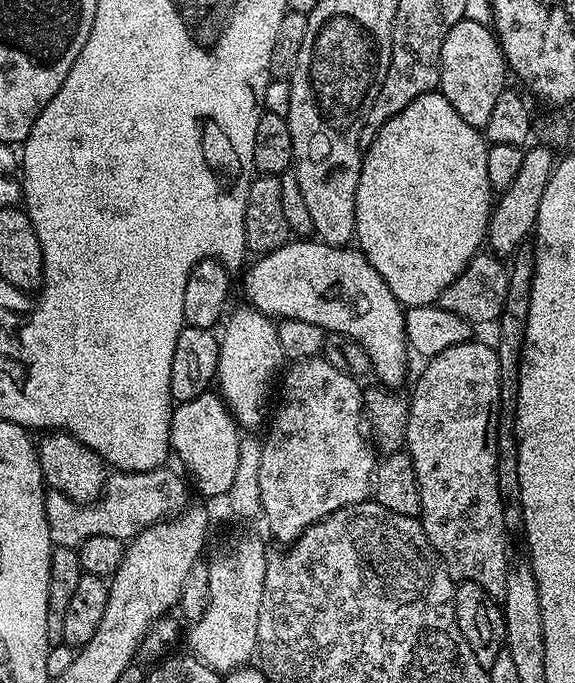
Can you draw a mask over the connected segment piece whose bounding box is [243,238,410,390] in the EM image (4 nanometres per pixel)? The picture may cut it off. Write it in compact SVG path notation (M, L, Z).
M296 238L278 250L263 253L257 260L260 261L252 269L249 267L243 273L244 292L248 295L247 303L251 307L261 312L265 318L301 320L324 329L325 333L337 332L350 337L366 350L372 363L372 372L380 379L377 381L383 387L393 390L401 387L399 384L408 376L408 356L410 357L404 329L406 308L398 302L398 298L394 298L382 274L378 274L378 270L370 266L363 252L352 246L335 248L329 244L322 244L315 238Z

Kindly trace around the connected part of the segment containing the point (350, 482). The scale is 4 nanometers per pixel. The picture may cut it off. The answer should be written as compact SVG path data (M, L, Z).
M322 358L297 360L291 367L284 376L280 405L277 408L275 405L274 415L267 425L268 437L265 435L262 440L262 470L258 470L263 519L268 519L273 538L281 540L284 546L291 545L308 527L339 508L369 499L374 492L378 463L377 449L366 435L364 392L356 385L359 384L357 377L338 370L338 366L330 366L330 362Z

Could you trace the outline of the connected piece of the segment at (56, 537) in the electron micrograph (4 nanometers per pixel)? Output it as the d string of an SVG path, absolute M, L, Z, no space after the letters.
M168 466L152 471L115 471L105 479L101 497L91 504L76 503L60 491L52 489L44 495L51 542L59 548L78 548L92 537L129 541L145 529L180 515L189 502L185 482L178 473L168 469Z

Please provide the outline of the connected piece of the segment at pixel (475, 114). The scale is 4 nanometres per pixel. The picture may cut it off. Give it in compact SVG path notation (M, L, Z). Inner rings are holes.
M467 18L459 20L450 34L446 34L446 42L442 42L438 90L446 102L450 102L450 106L458 110L459 116L465 122L470 122L470 126L487 129L490 114L494 111L494 102L498 94L506 91L504 76L506 77L506 65L495 31L482 22Z

